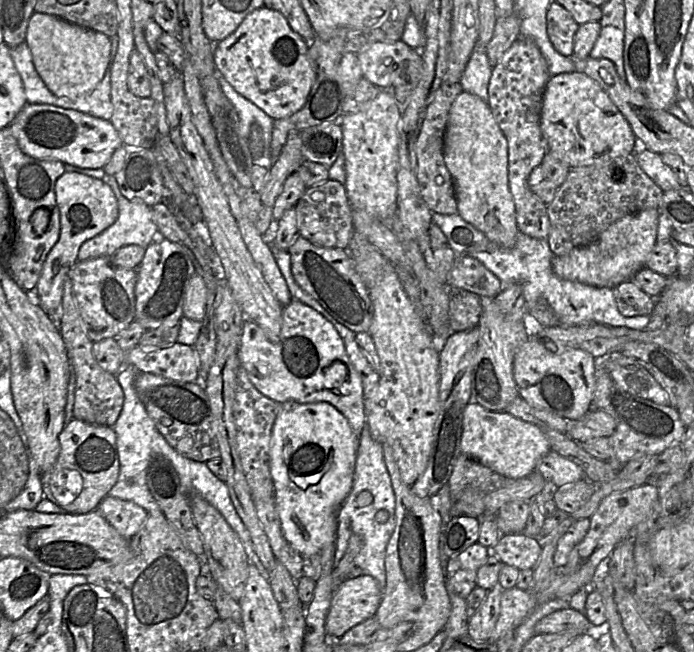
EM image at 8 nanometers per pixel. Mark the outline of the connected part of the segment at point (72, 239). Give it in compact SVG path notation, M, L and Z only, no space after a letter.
M64 172L56 181L56 203L60 212L60 236L48 254L34 290L35 300L60 328L63 284L77 261L81 245L110 227L119 213L118 201L110 185L102 179L78 172Z

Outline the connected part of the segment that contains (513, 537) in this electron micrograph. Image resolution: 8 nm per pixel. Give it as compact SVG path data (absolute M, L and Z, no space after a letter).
M525 533L501 534L490 550L504 564L519 570L534 569L542 553L543 542Z

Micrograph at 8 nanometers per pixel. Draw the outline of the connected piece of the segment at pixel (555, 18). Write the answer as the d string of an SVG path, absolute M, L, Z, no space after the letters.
M552 1L546 21L547 34L555 50L564 56L573 56L575 35L581 25L571 12L556 1Z

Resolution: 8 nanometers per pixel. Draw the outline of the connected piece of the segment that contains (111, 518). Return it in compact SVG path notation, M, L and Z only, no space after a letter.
M106 495L97 511L125 539L130 540L143 526L148 512L134 502Z

